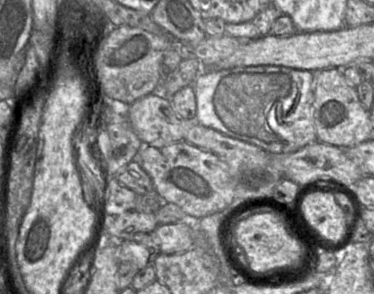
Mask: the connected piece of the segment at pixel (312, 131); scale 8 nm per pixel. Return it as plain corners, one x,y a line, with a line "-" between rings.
238,66
203,70
193,82
197,122
269,153
291,153
317,141
315,72
285,66

